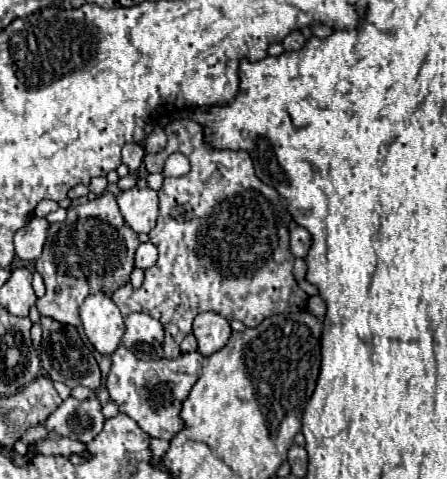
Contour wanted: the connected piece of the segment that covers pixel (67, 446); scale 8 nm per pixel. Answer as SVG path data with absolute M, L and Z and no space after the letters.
M60 438L60 440L42 440L42 442L34 442L36 446L36 454L60 454L60 456L70 456L70 454L82 454L84 452L84 444L78 440L70 440L70 438Z

